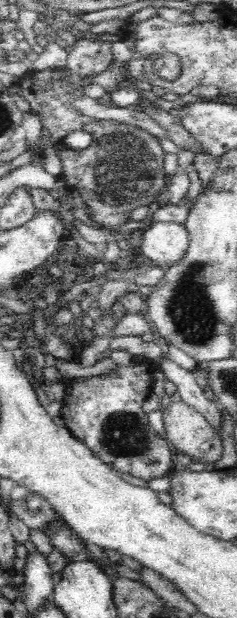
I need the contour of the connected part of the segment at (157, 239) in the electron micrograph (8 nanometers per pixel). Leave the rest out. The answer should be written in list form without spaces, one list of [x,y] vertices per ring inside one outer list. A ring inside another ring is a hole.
[[[150,222],[142,236],[142,254],[154,260],[154,264],[178,263],[190,241],[185,224],[176,222]]]

